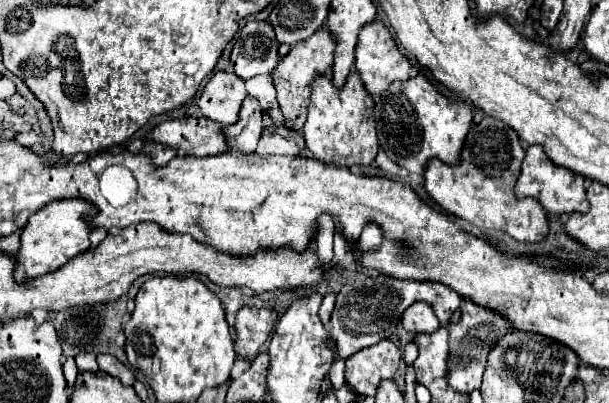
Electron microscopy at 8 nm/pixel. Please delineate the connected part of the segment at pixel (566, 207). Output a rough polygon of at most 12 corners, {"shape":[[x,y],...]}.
{"shape":[[530,146],[514,192],[550,214],[590,208],[584,176]]}

